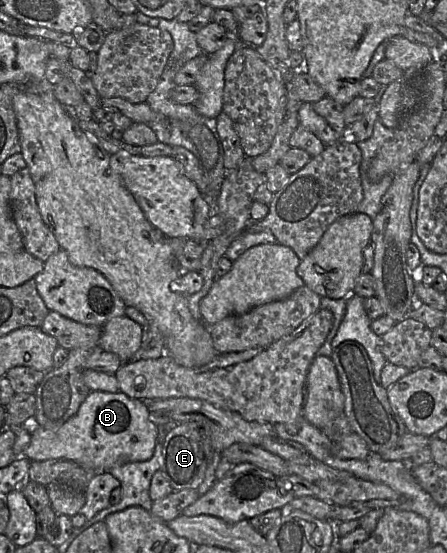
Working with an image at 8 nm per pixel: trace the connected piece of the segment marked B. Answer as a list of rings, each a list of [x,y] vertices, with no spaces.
[[[120,391],[117,393],[89,392],[77,413],[56,430],[35,426],[33,421],[28,425],[30,425],[31,440],[23,453],[26,458],[31,461],[69,460],[92,473],[109,472],[111,468],[126,463],[149,460],[154,454],[158,435],[156,425],[150,420],[150,411],[145,401],[131,399]]]

